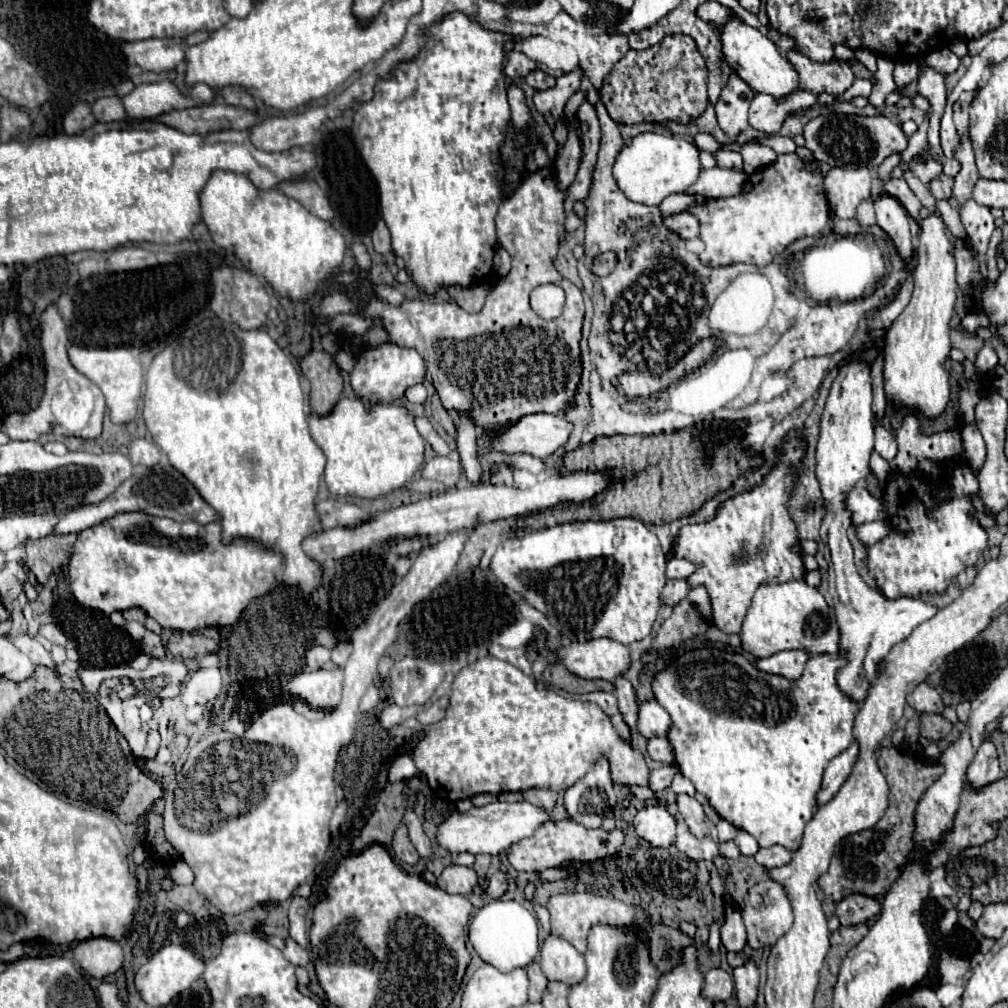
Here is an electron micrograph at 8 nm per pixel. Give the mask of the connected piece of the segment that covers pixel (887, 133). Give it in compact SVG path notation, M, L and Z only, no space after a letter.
M826 114L812 118L804 128L804 148L812 150L816 160L832 168L878 168L890 154L900 154L908 146L908 136L886 116Z

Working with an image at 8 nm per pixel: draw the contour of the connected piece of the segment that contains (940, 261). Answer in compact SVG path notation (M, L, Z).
M928 216L922 222L912 300L886 334L884 392L888 404L906 406L924 418L938 418L946 410L950 402L950 380L944 362L952 350L948 332L954 302L956 262L952 258L952 244L946 238L946 224L938 216Z

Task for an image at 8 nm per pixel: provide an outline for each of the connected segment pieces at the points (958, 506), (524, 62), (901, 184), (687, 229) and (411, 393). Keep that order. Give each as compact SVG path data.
M956 464L952 470L952 478L948 478L948 490L950 490L950 500L938 504L934 500L934 492L930 486L928 478L920 476L904 476L904 474L892 474L888 478L886 490L884 490L884 500L886 500L886 510L888 510L888 520L894 526L894 534L884 538L882 542L876 542L870 552L868 552L868 568L870 574L876 578L878 590L888 596L888 598L898 598L898 596L918 596L922 592L944 592L948 584L956 578L956 574L966 568L974 566L980 560L980 552L986 548L986 532L982 526L978 526L970 518L972 504L968 500L970 494L978 494L978 480L976 480L976 470L972 470L966 464Z
M508 52L506 54L506 64L504 64L504 76L508 80L516 80L516 78L524 78L528 72L532 72L536 68L536 62L530 60L526 54L518 54L518 52Z
M888 180L888 182L884 182L884 190L886 190L886 194L890 194L890 196L894 196L906 210L908 210L908 214L912 216L912 220L918 224L918 228L920 228L920 222L922 222L922 218L920 218L920 208L922 208L922 204L920 204L920 200L912 194L912 190L908 188L908 184L904 182L904 180Z
M680 212L680 214L668 216L668 218L664 218L664 224L666 224L666 228L670 228L672 232L676 232L682 238L696 238L700 234L700 222L690 212Z
M416 384L416 386L412 386L412 388L406 390L406 398L412 404L424 404L426 402L426 388L422 384Z

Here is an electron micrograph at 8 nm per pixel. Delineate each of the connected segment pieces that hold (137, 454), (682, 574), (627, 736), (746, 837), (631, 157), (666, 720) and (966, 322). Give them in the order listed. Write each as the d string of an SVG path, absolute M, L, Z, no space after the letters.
M136 438L130 446L128 446L128 456L130 456L130 460L132 460L132 464L134 466L154 466L154 464L158 464L158 460L160 460L160 456L162 456L162 452L158 450L158 446L156 444L152 444L152 442L148 442L148 440L144 440L144 438Z
M670 558L668 560L668 568L666 568L668 578L688 578L694 572L696 572L694 562L688 562L684 558Z
M619 709L618 712L614 714L614 716L609 716L609 717L612 721L614 728L616 729L618 734L622 737L622 739L628 743L632 743L630 730L628 726L625 724L622 715L619 712Z
M742 830L738 832L738 836L736 836L734 842L740 846L740 852L745 856L754 856L759 850L757 841L750 834L742 832Z
M644 132L630 140L630 144L618 154L614 164L614 178L620 190L632 200L646 206L658 206L666 196L686 192L702 172L698 160L698 148L666 132Z
M644 702L640 706L640 716L638 716L638 730L644 738L654 738L654 736L668 736L668 730L672 728L672 718L670 714L656 702Z
M966 314L964 318L962 318L962 326L966 328L966 330L978 330L978 328L996 328L992 322L990 322L990 318L986 316L986 314Z

